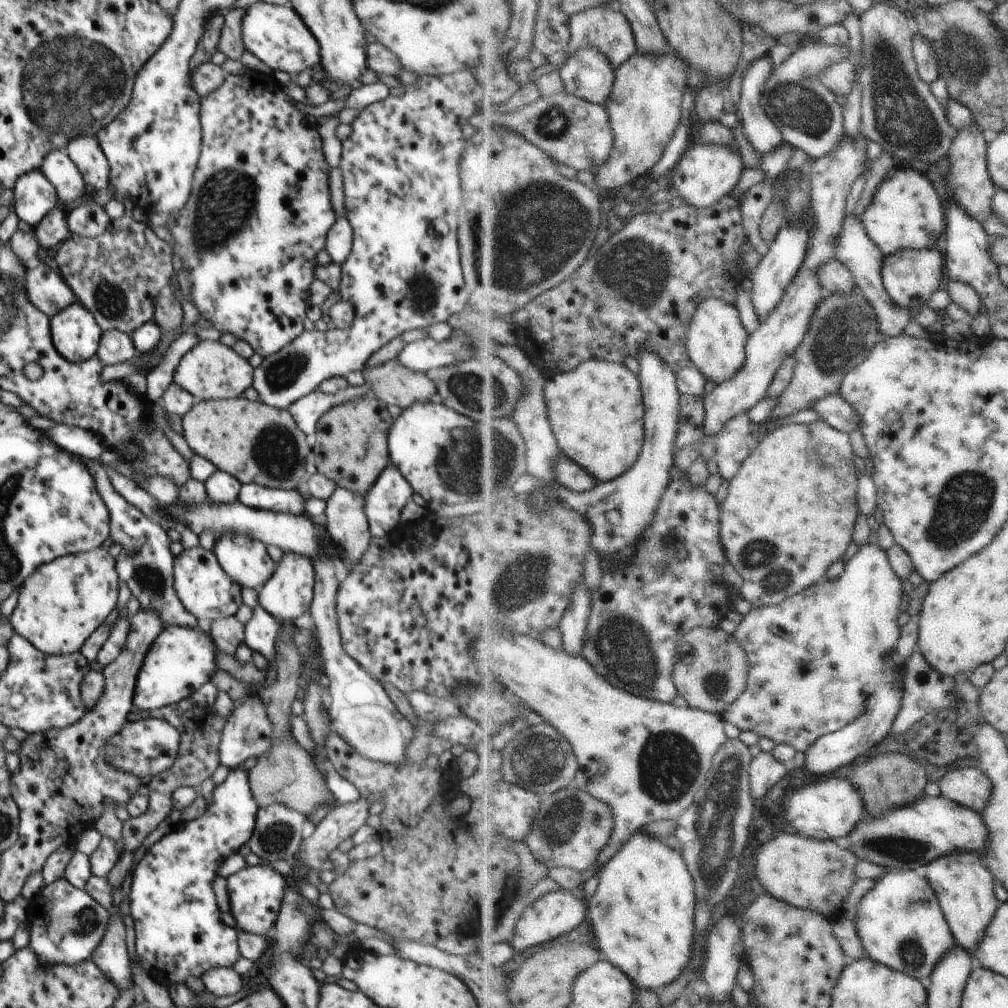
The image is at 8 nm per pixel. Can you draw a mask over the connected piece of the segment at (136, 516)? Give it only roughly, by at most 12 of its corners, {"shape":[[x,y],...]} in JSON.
{"shape":[[84,459],[110,512],[115,567],[162,626],[199,629],[173,585],[171,540]]}

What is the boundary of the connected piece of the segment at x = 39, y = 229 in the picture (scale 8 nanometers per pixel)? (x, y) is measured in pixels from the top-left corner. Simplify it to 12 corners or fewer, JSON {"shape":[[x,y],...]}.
{"shape":[[60,204],[44,216],[34,231],[44,249],[73,236],[67,212]]}

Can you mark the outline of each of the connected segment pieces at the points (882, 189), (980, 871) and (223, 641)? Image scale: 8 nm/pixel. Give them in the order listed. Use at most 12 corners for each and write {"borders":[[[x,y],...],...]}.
{"borders":[[[912,166],[889,173],[864,214],[887,257],[934,248],[942,200]],[[982,856],[926,866],[953,939],[976,952],[1001,905]],[[235,616],[213,620],[208,633],[218,649],[234,656],[245,625]]]}

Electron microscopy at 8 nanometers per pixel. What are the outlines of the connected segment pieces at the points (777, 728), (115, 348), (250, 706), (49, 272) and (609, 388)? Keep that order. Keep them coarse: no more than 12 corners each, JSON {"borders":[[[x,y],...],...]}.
{"borders":[[[866,544],[734,632],[724,712],[807,753],[903,667],[905,580]],[[103,331],[96,354],[103,367],[136,354],[131,336]],[[258,692],[236,703],[218,748],[233,769],[272,748]],[[44,262],[26,269],[28,300],[50,318],[79,302]],[[628,366],[549,378],[560,446],[600,484],[632,470],[647,404]]]}

